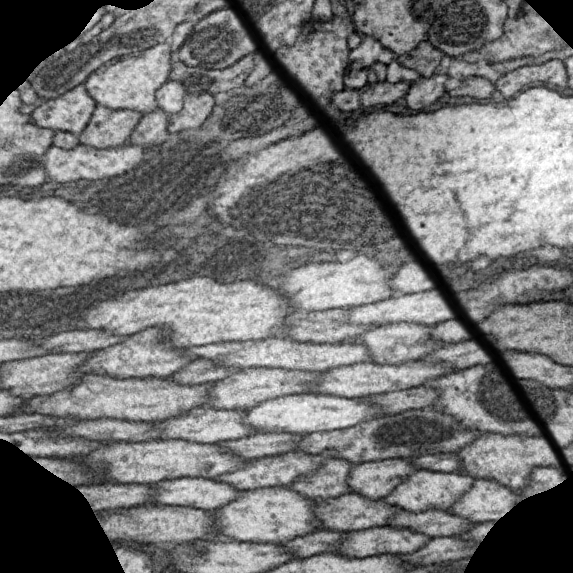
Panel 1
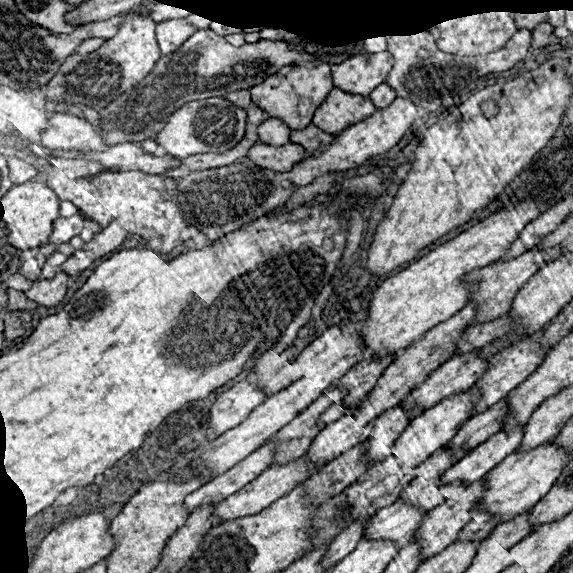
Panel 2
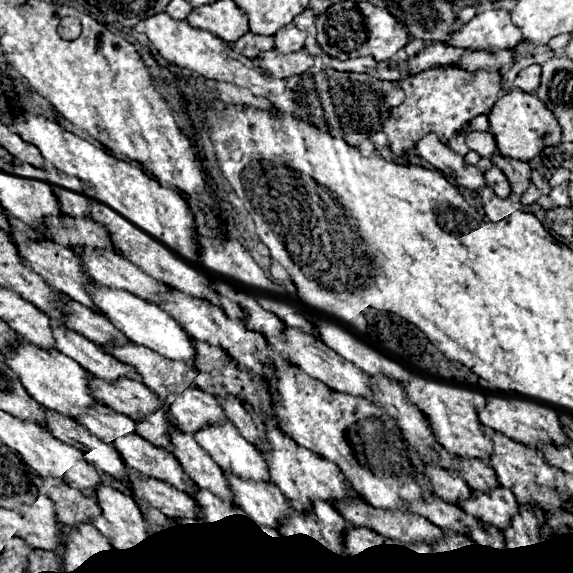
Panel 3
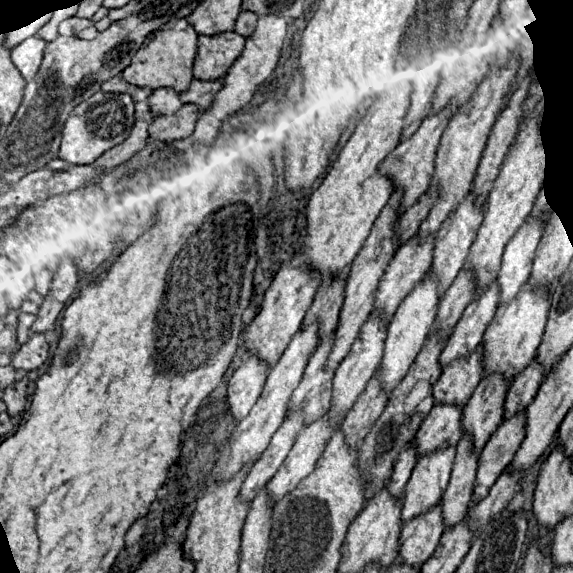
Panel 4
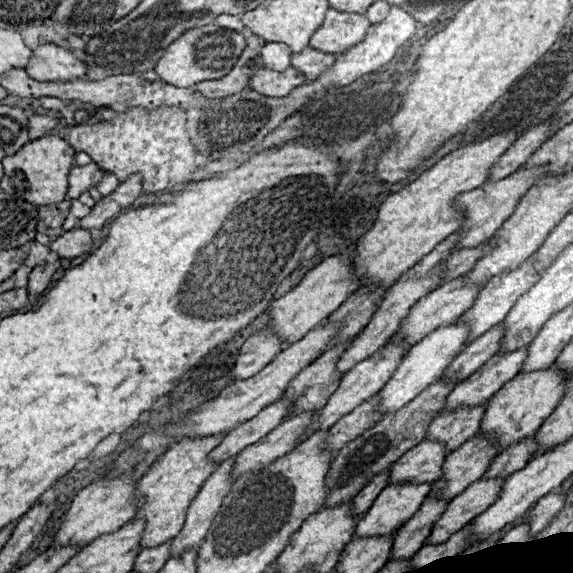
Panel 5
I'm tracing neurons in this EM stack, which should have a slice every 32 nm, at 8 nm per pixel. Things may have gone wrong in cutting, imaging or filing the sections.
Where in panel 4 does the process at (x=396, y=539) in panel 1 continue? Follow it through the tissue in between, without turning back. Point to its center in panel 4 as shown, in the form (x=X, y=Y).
(x=498, y=452)

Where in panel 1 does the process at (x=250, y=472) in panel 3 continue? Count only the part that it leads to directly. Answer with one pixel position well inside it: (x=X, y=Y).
(x=422, y=492)

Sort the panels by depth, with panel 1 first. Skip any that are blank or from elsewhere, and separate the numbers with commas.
1, 5, 4, 2, 3

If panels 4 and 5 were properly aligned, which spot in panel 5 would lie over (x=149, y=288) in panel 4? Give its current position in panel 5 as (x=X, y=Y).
(x=205, y=224)

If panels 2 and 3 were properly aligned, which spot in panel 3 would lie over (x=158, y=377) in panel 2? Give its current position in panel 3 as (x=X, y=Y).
(x=420, y=282)

